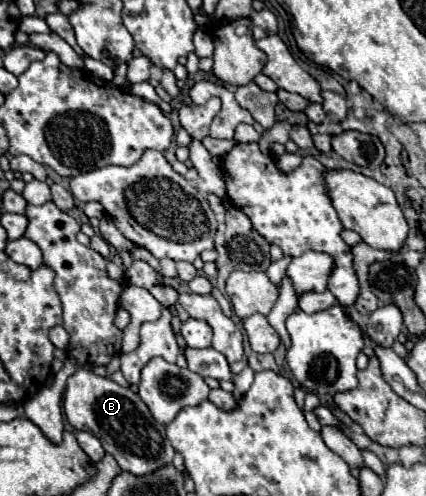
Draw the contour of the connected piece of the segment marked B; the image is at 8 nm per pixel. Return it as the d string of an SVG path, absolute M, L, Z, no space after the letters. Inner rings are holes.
M79 368L73 376L69 376L63 396L63 410L69 424L75 430L81 430L83 426L95 434L105 452L113 454L119 468L125 472L141 476L173 460L175 450L167 438L165 426L155 422L147 404L133 390L123 388L109 378L97 376L89 368Z

